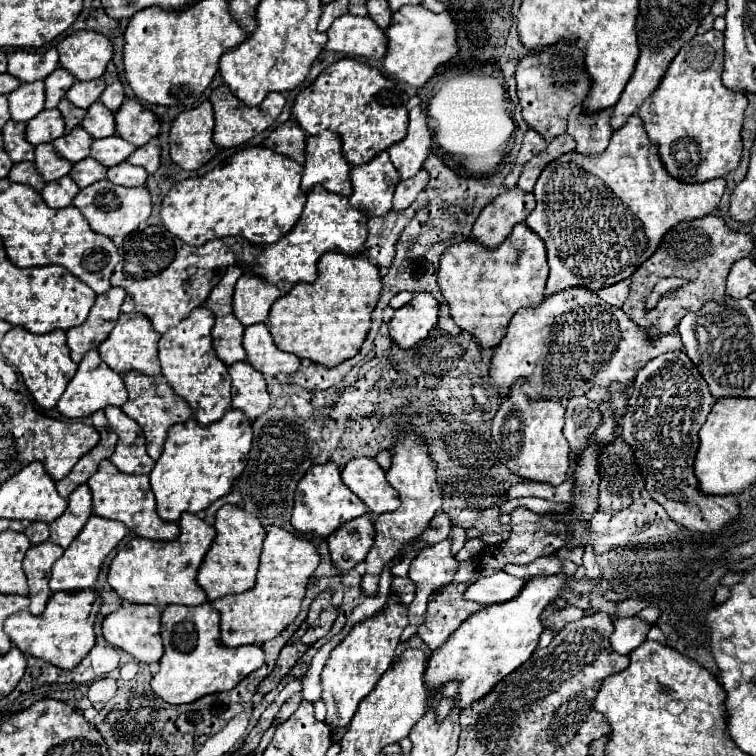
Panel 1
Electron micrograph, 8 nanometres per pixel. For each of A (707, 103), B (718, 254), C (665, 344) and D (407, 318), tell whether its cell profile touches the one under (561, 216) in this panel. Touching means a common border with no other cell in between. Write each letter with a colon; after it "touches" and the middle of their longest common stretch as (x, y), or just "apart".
A: touches (662, 162)
B: touches (664, 237)
C: touches (571, 288)
D: apart

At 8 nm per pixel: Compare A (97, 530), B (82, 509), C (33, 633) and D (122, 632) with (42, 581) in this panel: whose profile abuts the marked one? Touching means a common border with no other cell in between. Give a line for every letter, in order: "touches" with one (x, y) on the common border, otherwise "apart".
A: touches (51, 570)
B: touches (57, 544)
C: touches (43, 610)
D: apart

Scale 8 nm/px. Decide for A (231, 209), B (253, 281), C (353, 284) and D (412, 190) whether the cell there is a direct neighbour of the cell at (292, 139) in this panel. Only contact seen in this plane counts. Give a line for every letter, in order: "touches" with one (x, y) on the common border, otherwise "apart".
A: touches (282, 155)
B: apart
C: apart
D: apart

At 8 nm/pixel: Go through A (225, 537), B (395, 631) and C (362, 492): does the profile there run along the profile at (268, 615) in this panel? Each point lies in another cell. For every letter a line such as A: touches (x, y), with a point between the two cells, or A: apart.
A: touches (256, 573)
B: apart
C: apart

